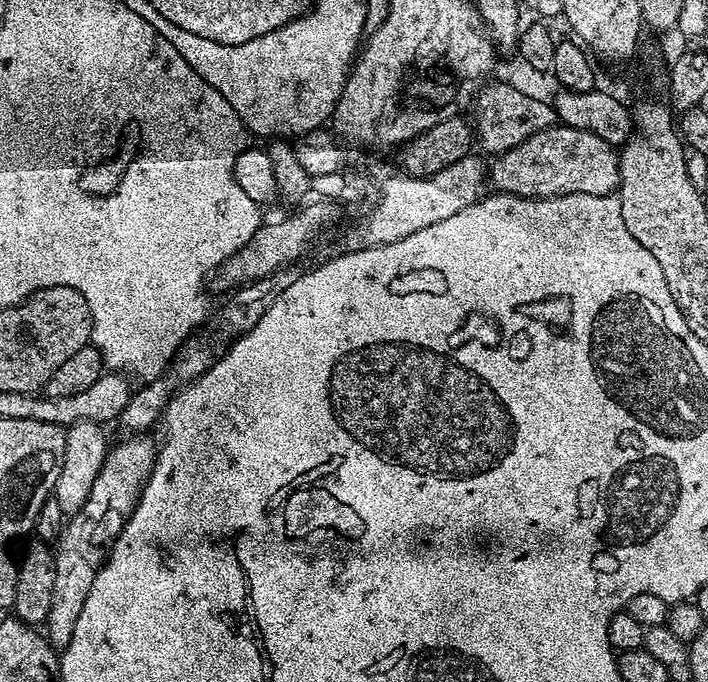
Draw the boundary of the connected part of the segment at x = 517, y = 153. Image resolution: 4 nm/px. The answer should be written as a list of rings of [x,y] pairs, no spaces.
[[[553,126],[526,138],[522,146],[506,150],[490,164],[490,184],[497,193],[548,200],[552,196],[598,194],[611,196],[620,187],[620,158],[617,149],[598,134],[586,130]]]

